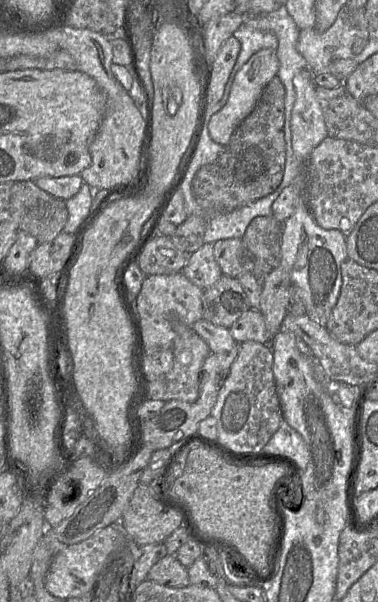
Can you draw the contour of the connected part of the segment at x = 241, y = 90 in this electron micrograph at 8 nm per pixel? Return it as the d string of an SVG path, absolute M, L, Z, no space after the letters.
M273 49L259 50L240 68L235 75L225 106L215 113L209 122L209 134L214 142L223 146L228 144L237 127L256 107L266 85L277 76L278 70L279 60L276 50Z

